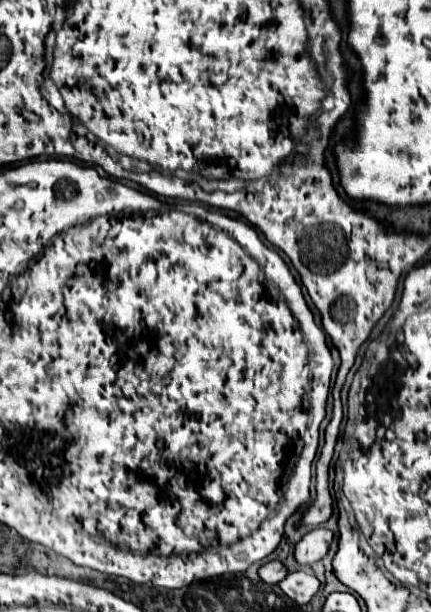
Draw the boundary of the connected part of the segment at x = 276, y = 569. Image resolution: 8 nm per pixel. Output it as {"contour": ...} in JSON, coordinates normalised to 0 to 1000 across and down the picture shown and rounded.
{"contour":[[[633,913],[633,917],[619,917],[606,930],[601,930],[601,940],[615,953],[624,956],[638,956],[638,953],[652,953],[652,946],[661,946],[661,940],[671,936],[671,930],[647,917],[647,913]]]}

